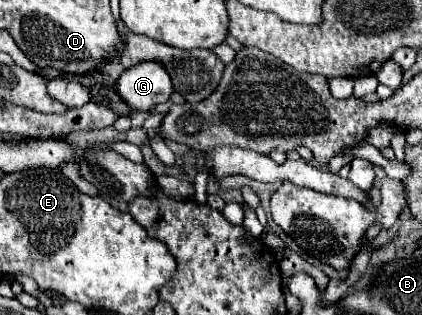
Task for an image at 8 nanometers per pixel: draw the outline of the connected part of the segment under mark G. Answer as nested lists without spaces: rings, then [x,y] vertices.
[[[142,62],[122,72],[118,78],[118,94],[134,110],[152,110],[172,96],[172,82],[162,64]]]

